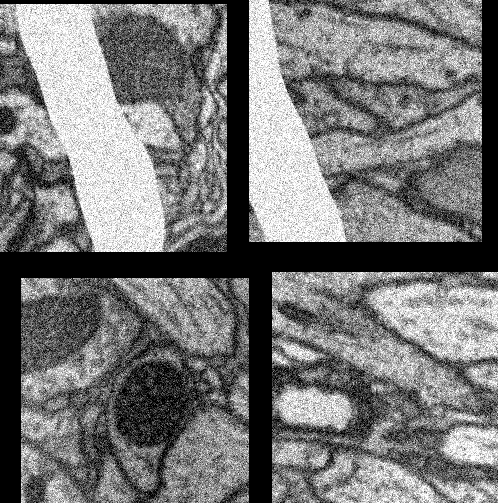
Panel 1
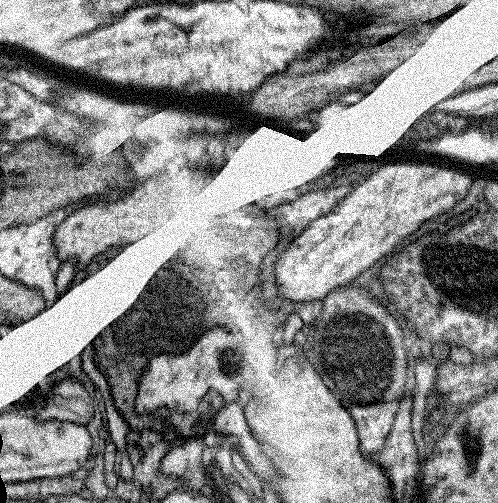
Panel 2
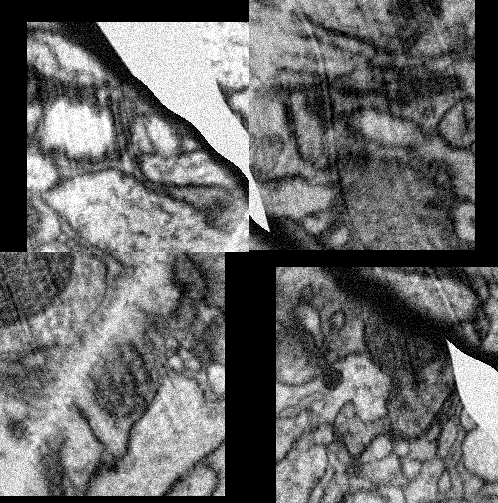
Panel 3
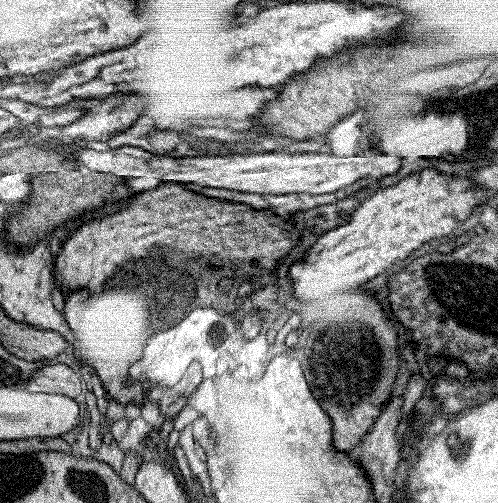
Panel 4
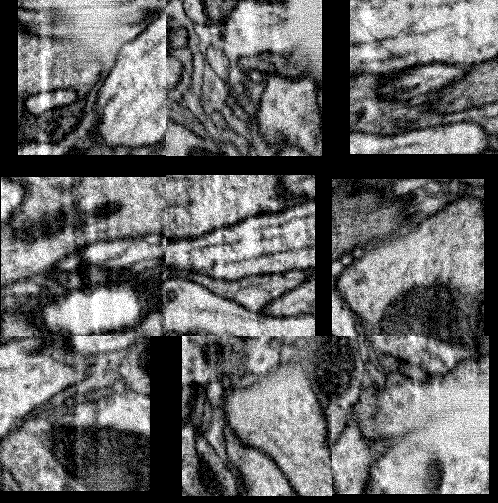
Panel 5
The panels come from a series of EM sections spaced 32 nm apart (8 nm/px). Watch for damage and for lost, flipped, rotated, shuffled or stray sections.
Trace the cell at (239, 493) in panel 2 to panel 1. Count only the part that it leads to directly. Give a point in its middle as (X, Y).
(2, 241)

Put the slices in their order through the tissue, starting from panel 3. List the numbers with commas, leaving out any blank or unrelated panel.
3, 4, 2, 1, 5

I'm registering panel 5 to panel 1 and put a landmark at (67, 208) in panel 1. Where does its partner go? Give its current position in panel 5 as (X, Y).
(278, 108)

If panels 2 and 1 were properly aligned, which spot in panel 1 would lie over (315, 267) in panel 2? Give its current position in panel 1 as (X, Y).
(192, 315)

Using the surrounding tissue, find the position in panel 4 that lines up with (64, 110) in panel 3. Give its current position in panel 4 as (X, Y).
(452, 122)

